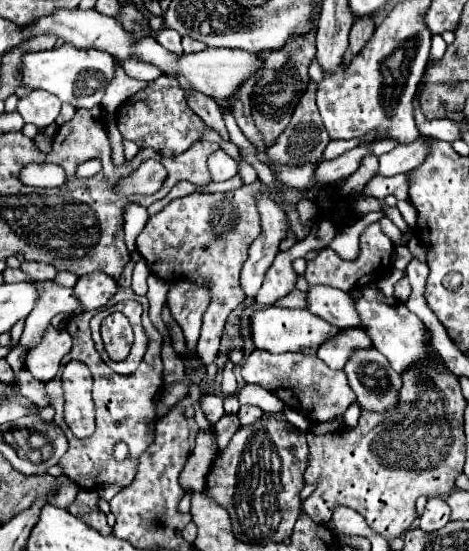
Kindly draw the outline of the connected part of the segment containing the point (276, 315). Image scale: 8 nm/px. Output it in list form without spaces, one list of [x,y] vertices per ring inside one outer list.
[[[259,308],[251,318],[249,318],[249,328],[251,328],[251,340],[257,348],[265,348],[275,354],[283,352],[307,352],[315,354],[319,344],[325,342],[329,336],[339,332],[337,326],[331,326],[329,322],[321,320],[319,316],[311,314],[309,310],[303,308]]]

